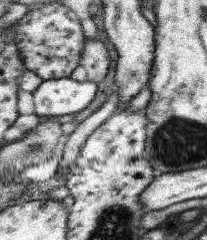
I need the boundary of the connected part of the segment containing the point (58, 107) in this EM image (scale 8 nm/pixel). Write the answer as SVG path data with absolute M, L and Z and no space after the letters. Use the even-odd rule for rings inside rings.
M71 77L47 79L32 93L36 116L48 118L84 111L96 97L98 85L92 81L74 81Z

